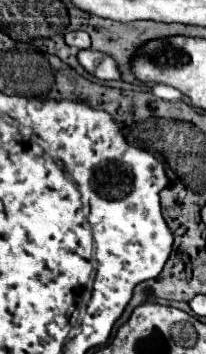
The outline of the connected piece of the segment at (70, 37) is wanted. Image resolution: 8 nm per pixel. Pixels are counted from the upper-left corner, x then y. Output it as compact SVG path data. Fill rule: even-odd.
M70 32L66 34L66 44L74 46L74 48L88 48L90 36L86 32Z

